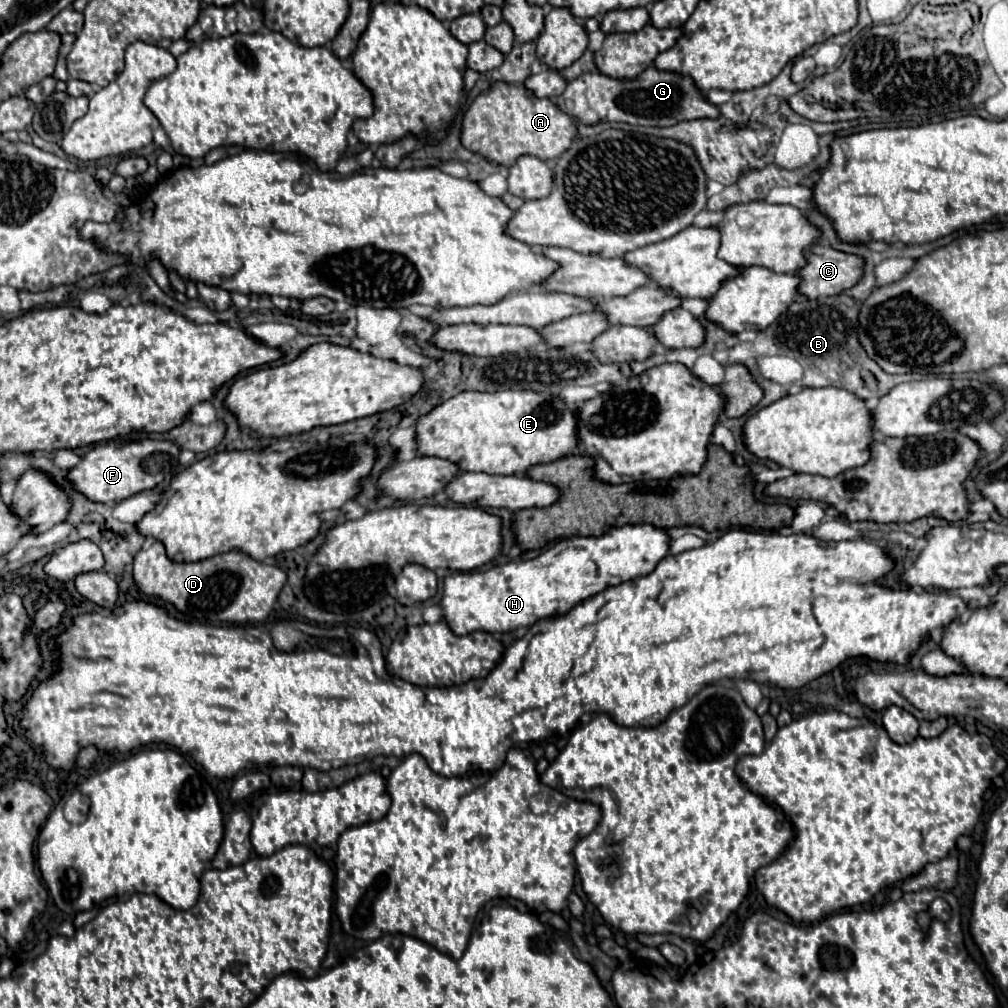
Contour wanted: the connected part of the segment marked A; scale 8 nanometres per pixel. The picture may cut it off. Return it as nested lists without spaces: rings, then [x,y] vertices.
[[[496,81],[488,91],[480,93],[464,113],[462,145],[484,155],[488,161],[510,167],[522,155],[534,155],[542,161],[558,159],[570,149],[576,131],[576,119],[564,113],[552,99],[534,97],[524,85]]]

